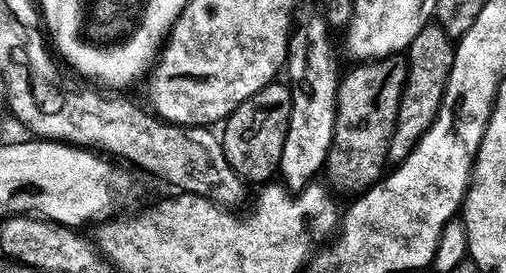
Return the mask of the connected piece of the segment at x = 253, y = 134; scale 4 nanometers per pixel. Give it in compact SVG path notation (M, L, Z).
M274 80L266 88L254 92L254 96L242 100L242 104L238 104L238 108L234 108L234 112L229 114L223 123L224 155L230 168L234 168L234 172L243 178L245 183L264 184L271 179L268 178L271 174L277 173L291 107L291 89L287 85L283 86L280 80Z

